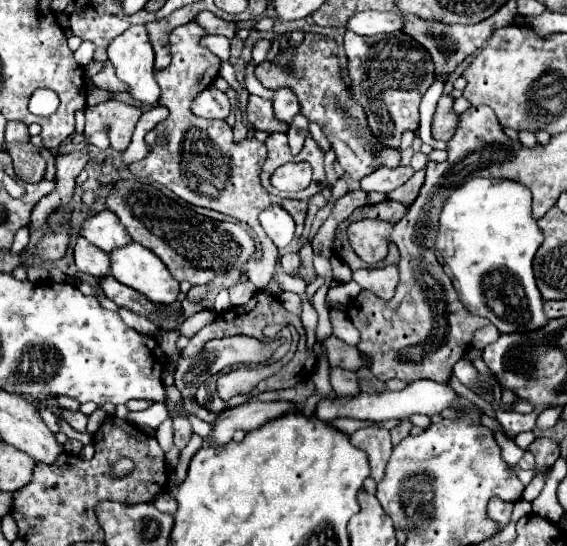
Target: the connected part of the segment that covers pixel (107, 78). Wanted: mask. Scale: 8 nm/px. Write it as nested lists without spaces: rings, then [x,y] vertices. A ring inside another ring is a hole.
[[[106,61],[104,63],[104,69],[92,77],[94,85],[100,87],[100,89],[106,89],[106,91],[126,91],[124,85],[120,85],[120,81],[116,81],[114,77],[114,69],[112,69],[112,63]]]

